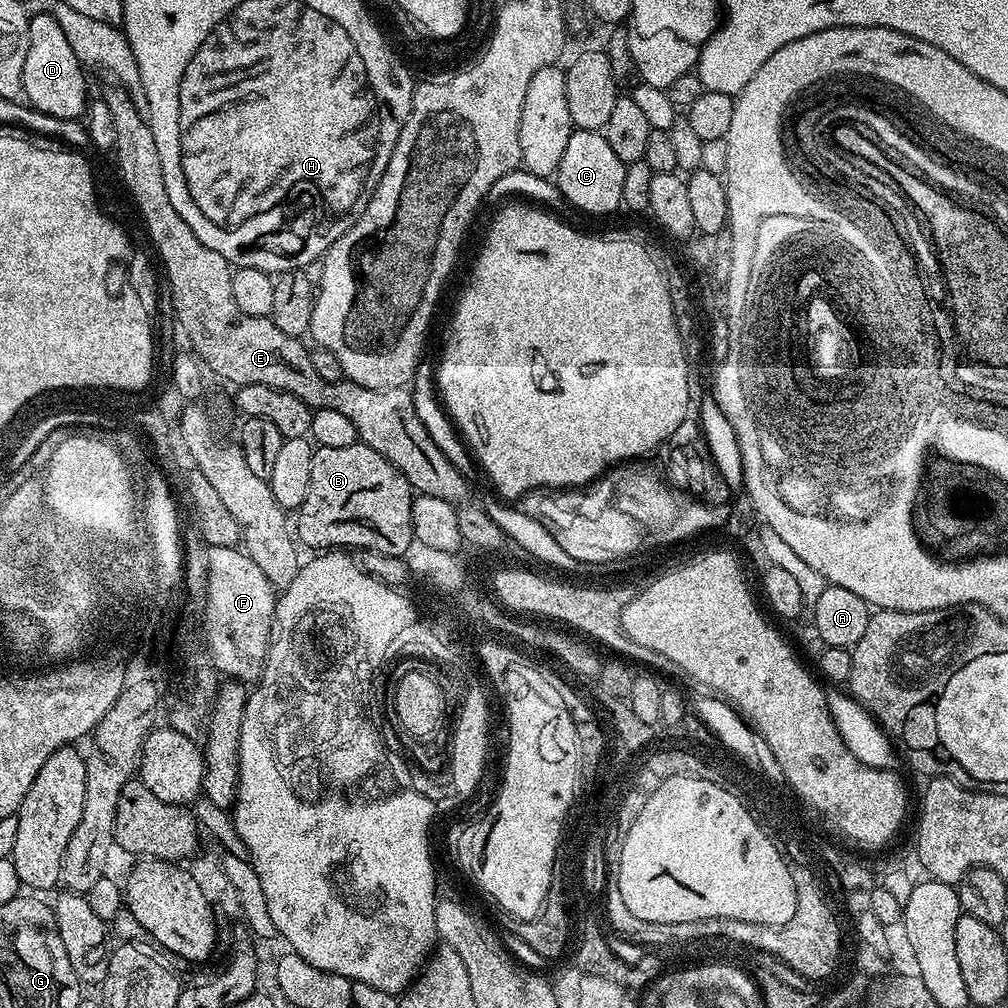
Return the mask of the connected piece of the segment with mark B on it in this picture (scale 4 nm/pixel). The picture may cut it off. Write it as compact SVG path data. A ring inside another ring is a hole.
M362 443L350 446L317 447L314 470L310 470L310 494L294 516L294 536L312 550L367 550L383 555L403 557L414 539L412 534L412 501L414 489L408 479L378 450Z

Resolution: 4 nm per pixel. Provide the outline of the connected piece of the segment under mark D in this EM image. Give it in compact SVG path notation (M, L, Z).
M47 10L33 15L28 21L26 66L22 70L23 99L37 112L45 112L59 120L76 120L85 115L90 103L88 84L84 81L86 68L80 64L62 27Z

